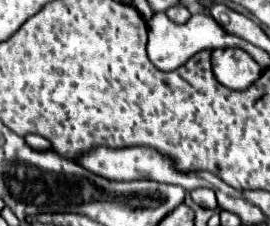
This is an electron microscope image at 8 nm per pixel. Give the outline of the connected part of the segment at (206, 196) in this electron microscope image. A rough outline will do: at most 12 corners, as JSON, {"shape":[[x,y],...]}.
{"shape":[[194,189],[190,195],[200,197],[200,205],[216,209],[212,189]]}

